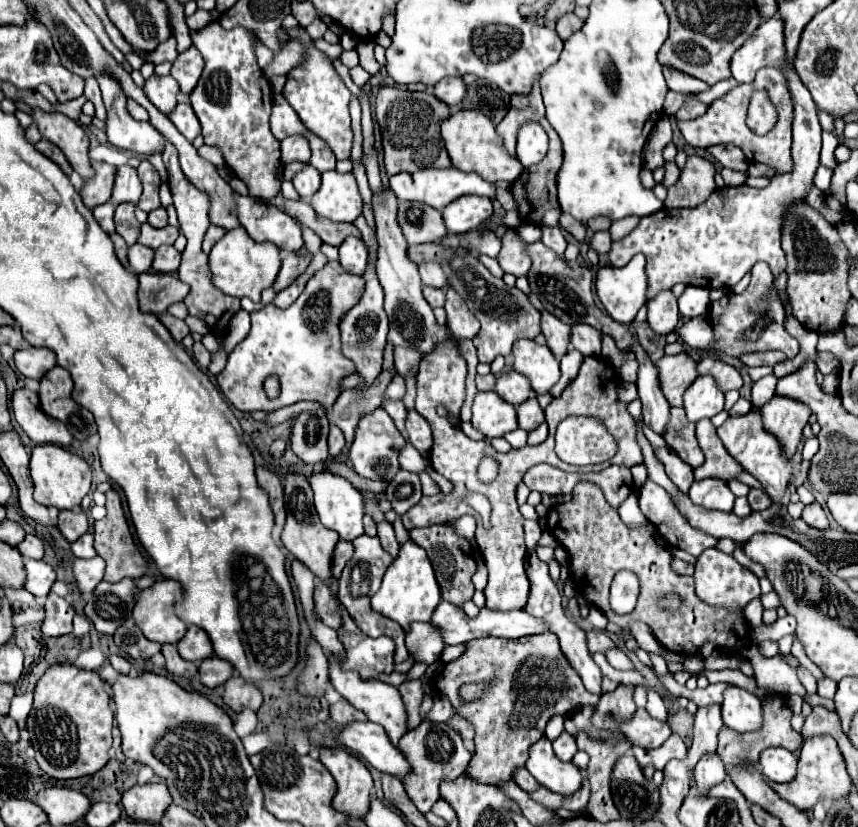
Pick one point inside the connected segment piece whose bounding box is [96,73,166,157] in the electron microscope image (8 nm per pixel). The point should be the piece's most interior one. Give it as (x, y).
(123, 130)

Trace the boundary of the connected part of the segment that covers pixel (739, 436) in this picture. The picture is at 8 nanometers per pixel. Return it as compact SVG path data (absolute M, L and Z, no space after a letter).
M750 411L748 415L742 415L742 417L728 417L718 427L718 437L722 439L726 451L742 465L742 469L760 481L762 489L768 493L772 503L780 503L786 493L788 479L792 477L792 463L784 459L778 439L774 435L770 435L768 431L764 431L760 413Z

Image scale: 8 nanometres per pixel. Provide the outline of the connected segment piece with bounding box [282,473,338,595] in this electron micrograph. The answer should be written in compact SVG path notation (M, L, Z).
M288 473L286 485L284 485L284 497L286 497L288 519L286 519L286 527L282 531L282 543L284 543L286 551L290 551L298 561L302 561L318 579L326 581L328 587L332 589L332 593L336 595L338 581L332 575L332 555L334 555L334 547L338 543L338 535L334 531L326 529L320 523L320 519L316 517L316 509L314 509L314 501L312 501L312 489L310 489L308 479L300 473Z

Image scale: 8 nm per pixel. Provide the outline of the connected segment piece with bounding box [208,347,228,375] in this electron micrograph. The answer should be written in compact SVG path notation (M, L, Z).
M220 347L220 351L212 355L212 363L210 363L208 371L210 371L210 373L214 373L214 375L218 375L218 373L224 369L224 365L226 365L226 357L228 357L228 355L226 355L226 353L224 353L224 349Z

